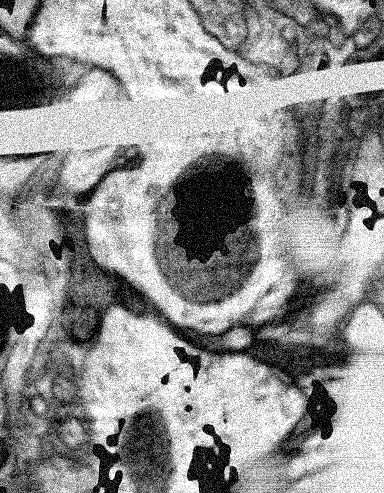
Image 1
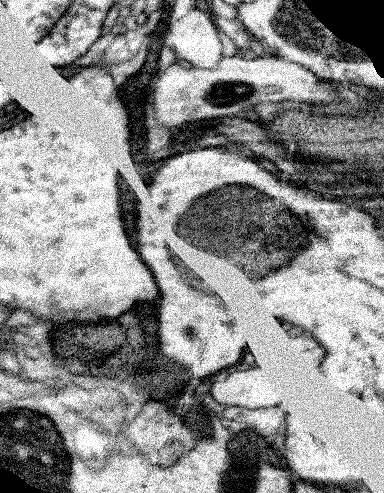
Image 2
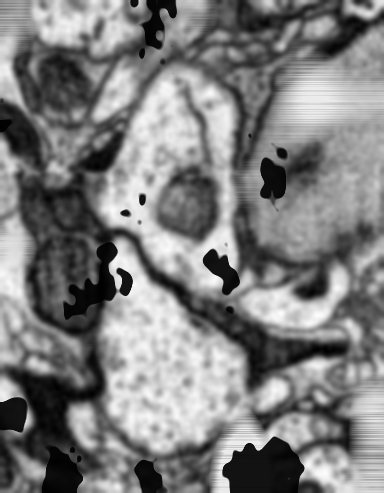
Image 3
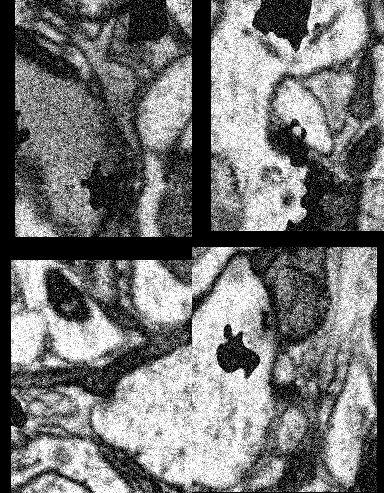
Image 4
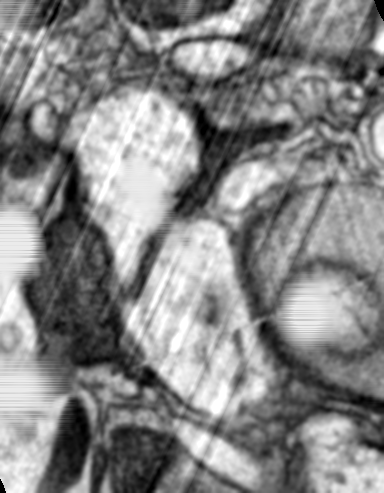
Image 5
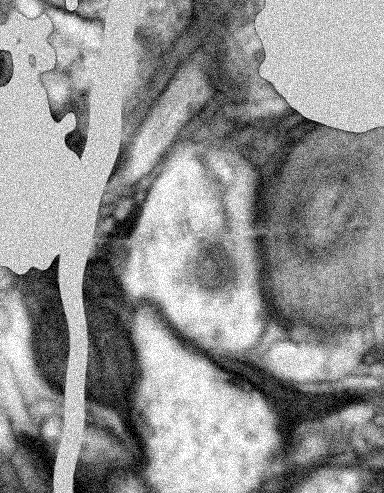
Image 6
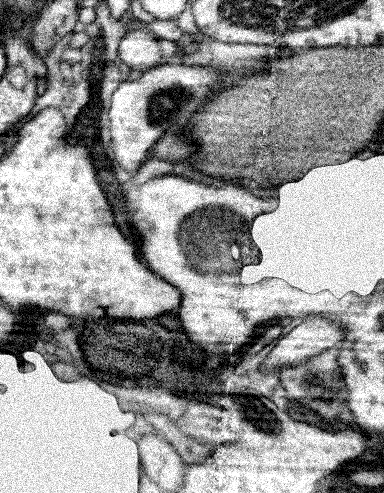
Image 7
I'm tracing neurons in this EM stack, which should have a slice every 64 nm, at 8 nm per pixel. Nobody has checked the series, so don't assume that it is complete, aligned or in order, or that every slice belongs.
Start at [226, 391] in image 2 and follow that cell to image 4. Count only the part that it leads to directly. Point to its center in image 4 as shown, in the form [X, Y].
[294, 104]

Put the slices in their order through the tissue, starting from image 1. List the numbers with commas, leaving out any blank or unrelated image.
1, 2, 4, 7, 3, 6, 5

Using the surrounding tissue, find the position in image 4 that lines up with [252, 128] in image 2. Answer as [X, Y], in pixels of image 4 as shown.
[93, 231]

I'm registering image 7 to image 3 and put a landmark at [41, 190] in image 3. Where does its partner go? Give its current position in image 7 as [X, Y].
[208, 390]

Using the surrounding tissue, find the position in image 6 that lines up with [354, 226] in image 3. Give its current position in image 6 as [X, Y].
[372, 273]

